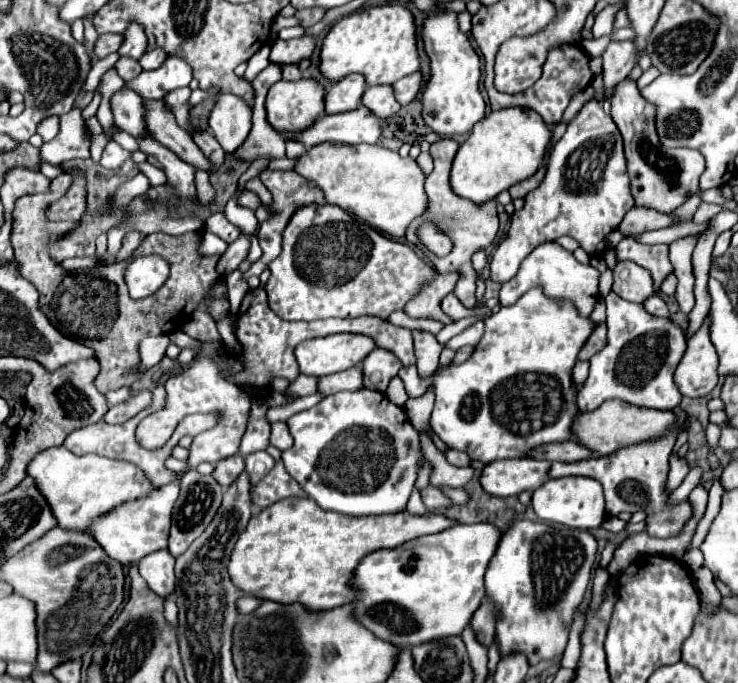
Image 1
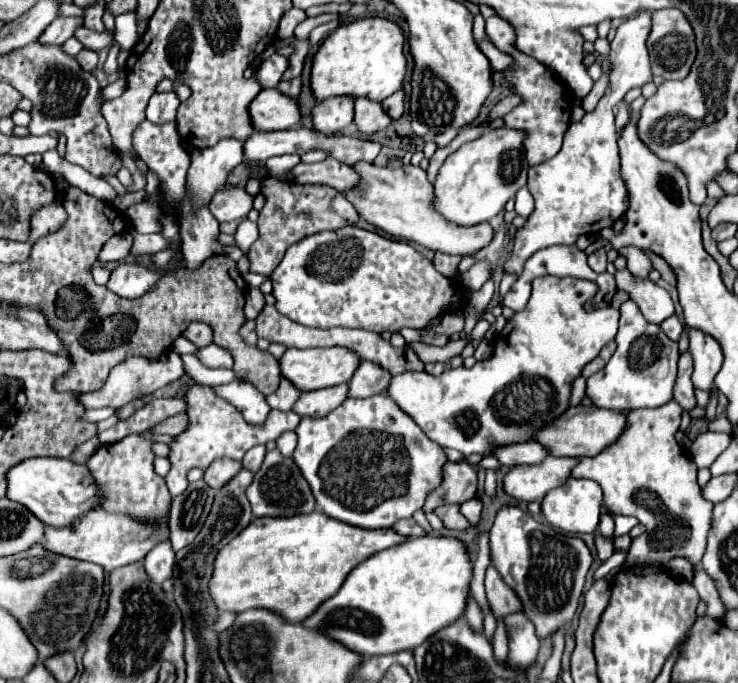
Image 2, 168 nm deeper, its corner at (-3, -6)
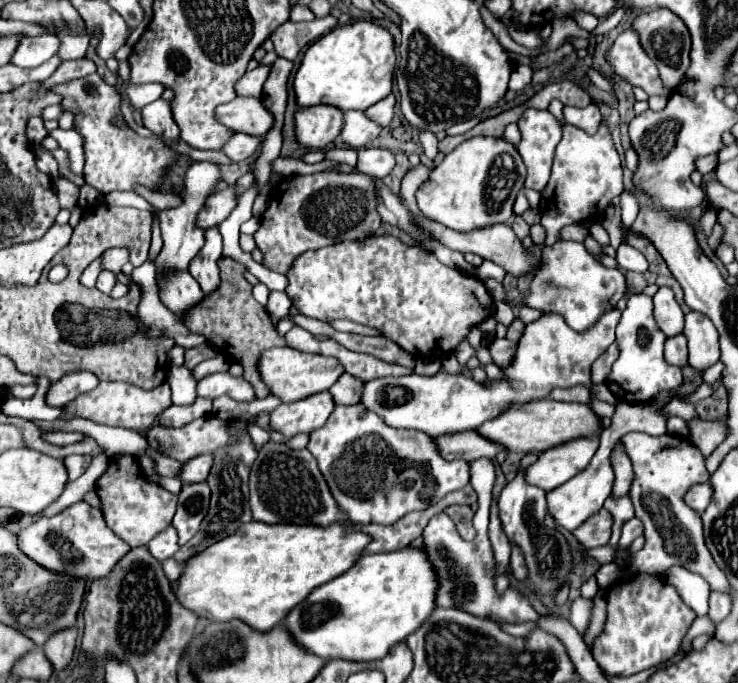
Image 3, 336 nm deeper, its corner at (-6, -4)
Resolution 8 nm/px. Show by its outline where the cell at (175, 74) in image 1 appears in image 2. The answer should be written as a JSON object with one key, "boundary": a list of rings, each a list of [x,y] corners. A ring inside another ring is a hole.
{"boundary":[[[163,91],[163,93],[153,93],[147,105],[147,119],[151,123],[167,123],[175,119],[177,107],[179,107],[179,97],[175,91]]]}

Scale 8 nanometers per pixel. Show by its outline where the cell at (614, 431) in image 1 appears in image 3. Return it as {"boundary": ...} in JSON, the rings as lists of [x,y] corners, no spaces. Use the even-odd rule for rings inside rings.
{"boundary":[[[540,399],[528,403],[508,405],[498,417],[486,421],[476,429],[478,435],[488,437],[488,441],[500,443],[506,451],[522,451],[522,453],[542,453],[554,445],[566,443],[576,437],[600,435],[600,419],[590,409],[590,405],[582,403],[560,403],[554,399]]]}

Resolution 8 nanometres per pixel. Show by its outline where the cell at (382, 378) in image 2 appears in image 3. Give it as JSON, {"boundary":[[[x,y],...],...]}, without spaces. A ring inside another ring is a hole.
{"boundary":[[[344,373],[328,391],[336,405],[354,405],[360,401],[360,385],[362,381],[356,381],[356,377],[348,377],[348,373]]]}

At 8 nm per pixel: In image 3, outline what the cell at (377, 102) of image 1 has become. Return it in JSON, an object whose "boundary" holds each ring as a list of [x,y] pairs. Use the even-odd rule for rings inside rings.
{"boundary":[[[346,111],[344,113],[344,127],[340,133],[342,143],[352,149],[362,149],[370,145],[380,135],[380,127],[372,125],[362,111]]]}

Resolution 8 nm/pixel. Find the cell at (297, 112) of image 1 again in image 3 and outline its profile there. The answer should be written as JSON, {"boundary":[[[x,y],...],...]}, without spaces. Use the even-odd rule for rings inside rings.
{"boundary":[[[236,97],[230,103],[216,107],[216,121],[234,133],[262,137],[272,127],[272,115],[264,109],[260,97]]]}

